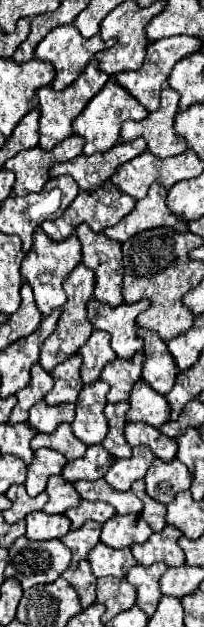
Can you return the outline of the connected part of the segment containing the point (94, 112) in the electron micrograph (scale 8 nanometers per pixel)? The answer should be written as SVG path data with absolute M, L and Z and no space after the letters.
M110 78L106 86L88 102L84 112L74 120L72 128L74 128L74 134L86 140L84 154L94 154L94 152L106 152L118 142L124 120L142 120L146 116L148 116L148 110L134 96L130 96L126 88L116 84L116 78Z

